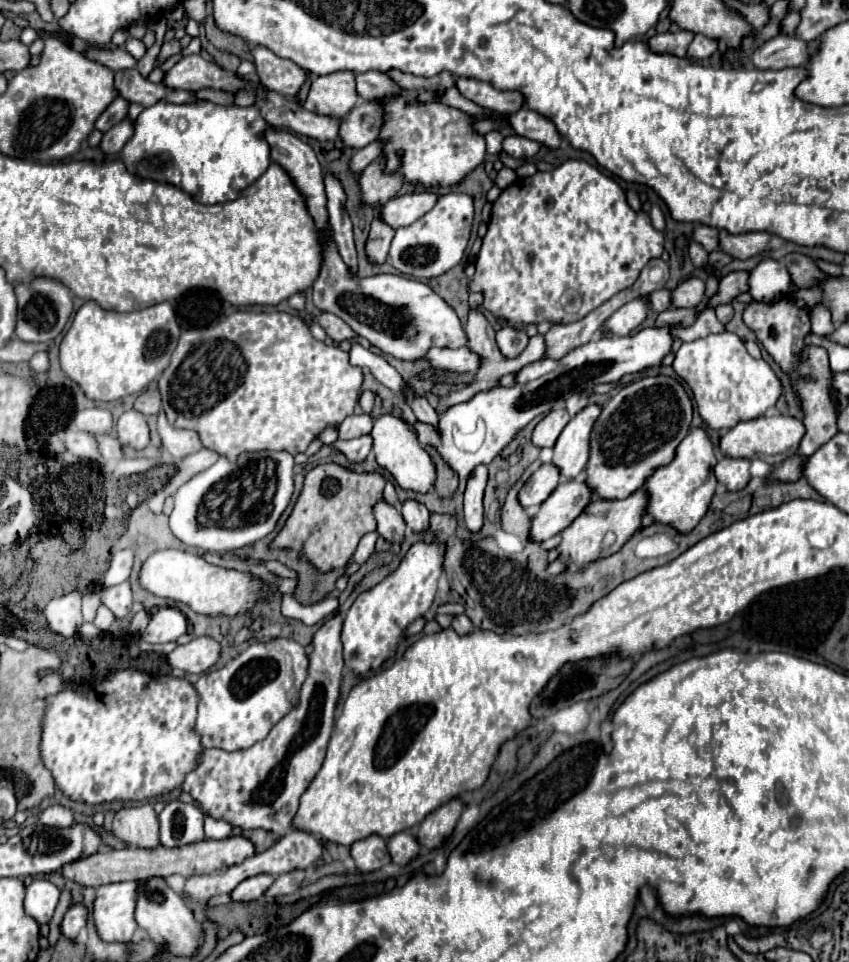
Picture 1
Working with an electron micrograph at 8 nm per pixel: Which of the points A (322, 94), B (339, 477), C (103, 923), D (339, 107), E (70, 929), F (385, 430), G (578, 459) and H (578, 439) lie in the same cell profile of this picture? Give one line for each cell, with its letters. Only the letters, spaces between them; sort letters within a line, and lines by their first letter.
A D
B
C
E
F
G H

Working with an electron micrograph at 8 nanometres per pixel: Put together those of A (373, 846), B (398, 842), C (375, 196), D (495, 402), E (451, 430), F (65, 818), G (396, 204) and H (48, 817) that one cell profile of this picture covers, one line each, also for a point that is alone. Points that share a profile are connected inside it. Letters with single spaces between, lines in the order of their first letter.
A
B
C
D E
F H
G

